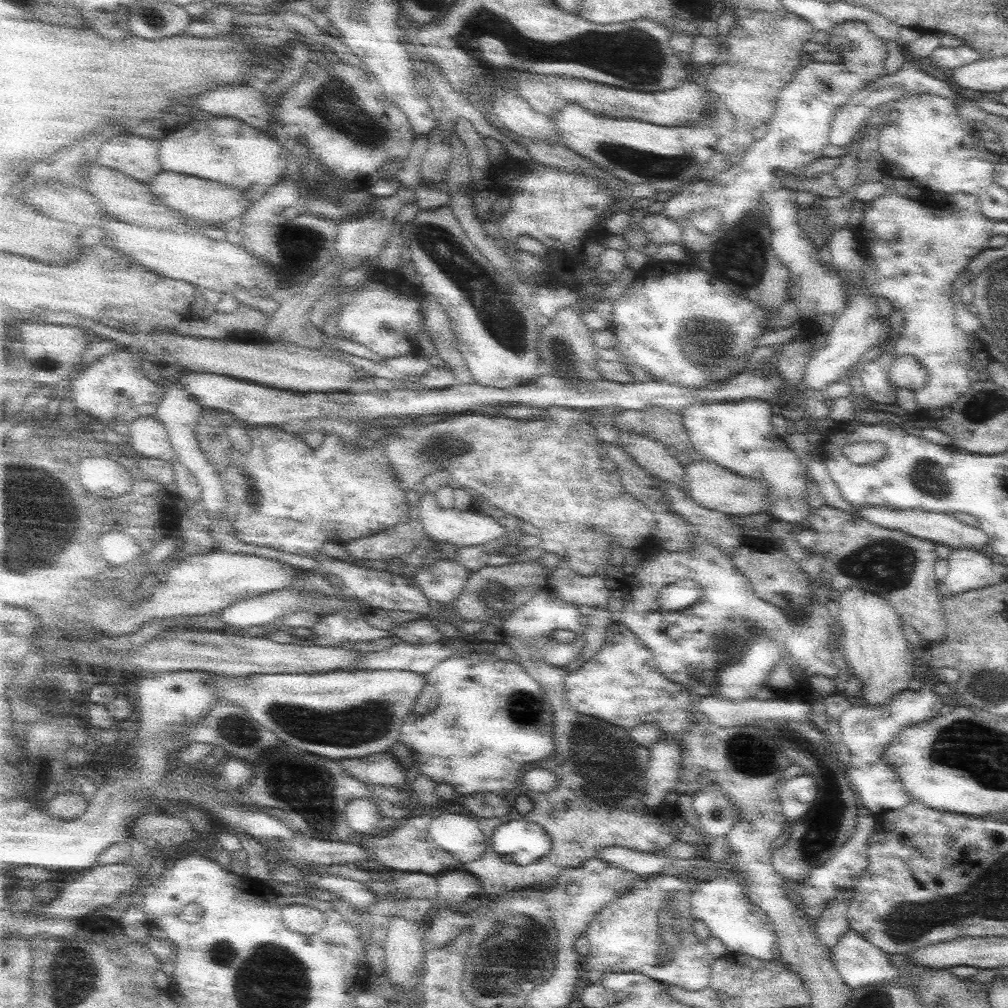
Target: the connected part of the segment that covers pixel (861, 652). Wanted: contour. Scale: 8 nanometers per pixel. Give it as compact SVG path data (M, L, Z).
M846 588L841 592L838 620L843 629L840 649L848 666L862 681L860 701L870 705L884 705L896 694L909 688L912 678L910 642L902 629L903 618L894 610L890 600L862 588Z

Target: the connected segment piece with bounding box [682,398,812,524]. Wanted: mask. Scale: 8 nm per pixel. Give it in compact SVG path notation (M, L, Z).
M746 398L746 400L730 400L730 402L714 402L706 404L690 404L682 411L684 428L688 432L690 442L696 446L695 456L718 462L720 466L754 480L766 480L770 484L770 500L772 505L767 514L772 515L773 521L800 523L812 514L812 507L808 505L808 475L807 467L790 448L784 436L778 434L772 426L772 406L769 401L760 398Z

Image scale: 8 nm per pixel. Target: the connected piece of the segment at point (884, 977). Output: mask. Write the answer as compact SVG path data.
M852 929L831 951L838 972L852 989L898 982L903 973L909 973L892 965L890 954Z

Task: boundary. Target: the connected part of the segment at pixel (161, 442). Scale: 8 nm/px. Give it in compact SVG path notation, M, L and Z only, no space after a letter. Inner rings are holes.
M155 415L137 418L130 424L131 445L138 454L160 458L172 464L176 452L164 423Z

